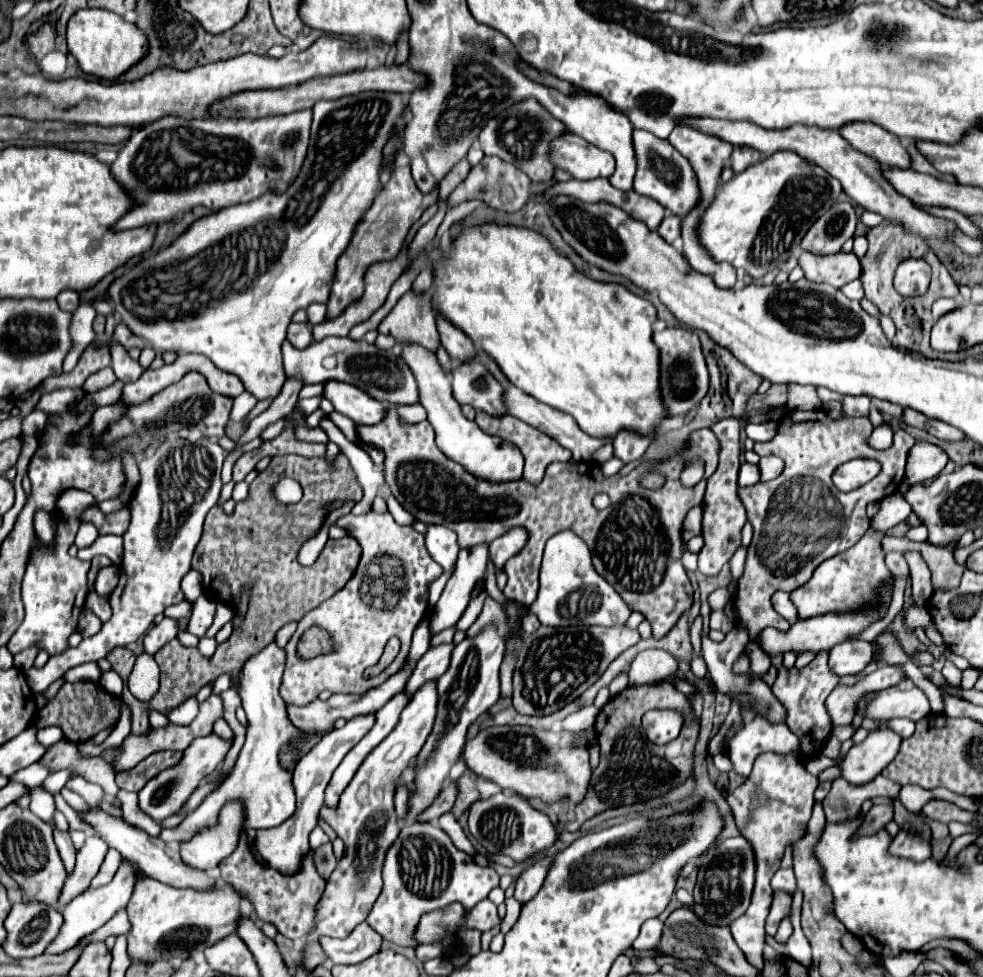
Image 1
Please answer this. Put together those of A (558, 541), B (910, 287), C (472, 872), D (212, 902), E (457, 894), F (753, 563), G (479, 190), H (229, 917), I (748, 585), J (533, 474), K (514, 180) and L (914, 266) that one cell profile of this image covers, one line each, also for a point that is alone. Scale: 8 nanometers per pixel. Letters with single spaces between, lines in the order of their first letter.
A
B L
C E
D H
F I
G K
J

